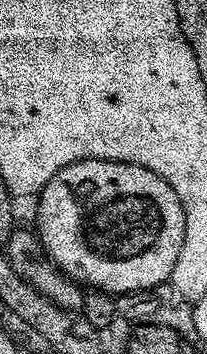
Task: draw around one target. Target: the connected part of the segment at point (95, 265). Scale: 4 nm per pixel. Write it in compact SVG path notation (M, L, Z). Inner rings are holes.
M82 160L73 162L53 178L37 194L39 205L35 208L35 224L33 231L39 238L39 245L43 247L43 253L55 263L70 280L74 280L80 286L86 286L91 290L98 290L104 294L136 294L146 288L155 288L158 284L166 285L173 274L173 265L177 263L177 254L181 254L181 246L185 242L185 214L173 186L169 182L160 180L153 170L145 170L145 166L137 166L129 162L117 162L116 160Z

